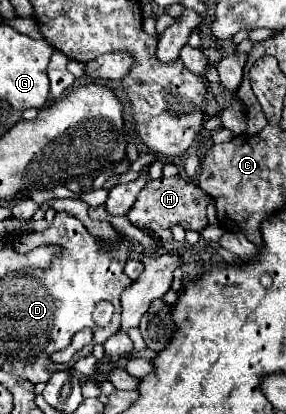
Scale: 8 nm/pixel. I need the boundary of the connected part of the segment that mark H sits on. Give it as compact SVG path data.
M162 176L158 180L150 180L150 184L146 184L146 188L142 188L142 192L138 194L138 198L134 202L134 208L126 216L138 228L160 234L162 244L166 244L172 240L170 226L174 226L174 224L180 224L186 230L202 232L208 224L206 204L208 204L208 194L202 188L198 188L194 182L188 182L180 176L176 176L176 178Z

